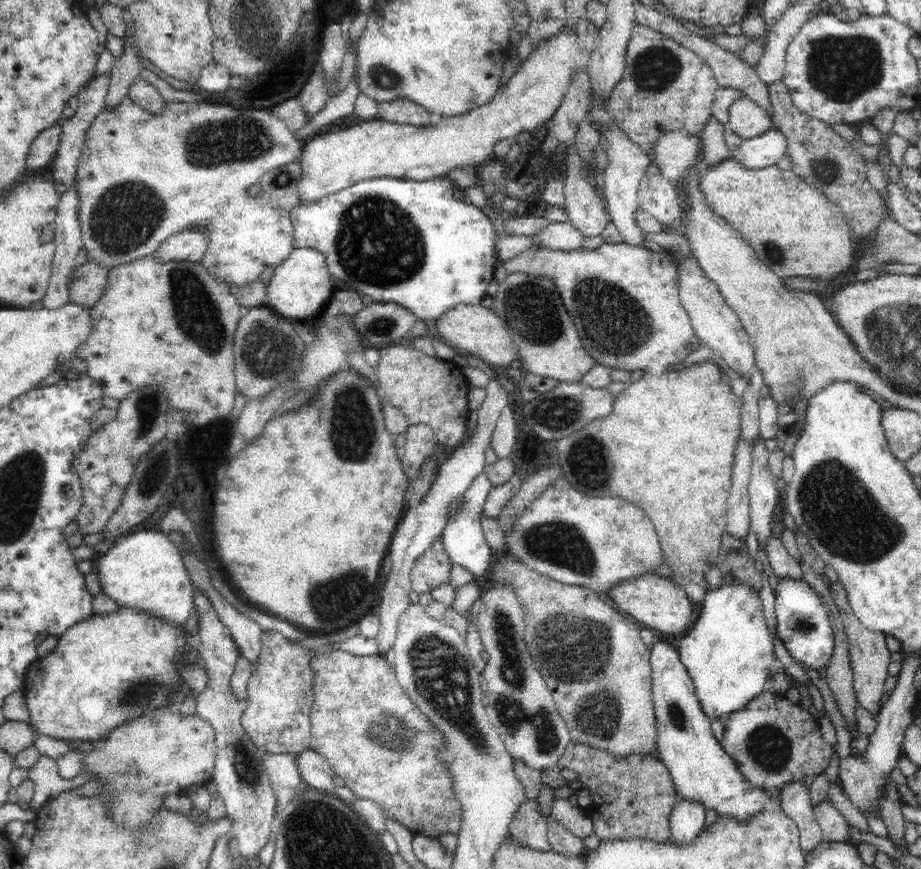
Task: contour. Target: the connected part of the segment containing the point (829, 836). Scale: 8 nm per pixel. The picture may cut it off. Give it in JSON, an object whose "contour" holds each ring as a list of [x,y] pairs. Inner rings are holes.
{"contour":[[[829,798],[822,800],[813,807],[813,813],[821,828],[824,841],[844,843],[847,839],[849,824],[846,819],[834,808]]]}

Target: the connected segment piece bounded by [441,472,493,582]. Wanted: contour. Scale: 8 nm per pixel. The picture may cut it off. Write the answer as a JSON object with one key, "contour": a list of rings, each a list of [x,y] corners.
{"contour":[[[484,472],[476,476],[467,488],[468,490],[459,499],[459,511],[449,518],[441,534],[444,550],[449,554],[451,562],[466,568],[473,575],[474,580],[479,580],[479,582],[486,574],[490,574],[493,560],[492,550],[486,542],[481,524],[483,507],[492,487],[492,483]]]}

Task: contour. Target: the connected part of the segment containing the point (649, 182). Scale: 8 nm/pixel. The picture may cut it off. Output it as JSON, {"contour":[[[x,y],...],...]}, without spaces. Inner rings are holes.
{"contour":[[[644,175],[637,194],[639,207],[654,216],[663,226],[680,217],[681,210],[677,192],[662,175]]]}

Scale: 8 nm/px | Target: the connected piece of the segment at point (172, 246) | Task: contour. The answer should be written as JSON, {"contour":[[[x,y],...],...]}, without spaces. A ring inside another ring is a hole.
{"contour":[[[188,228],[170,236],[153,253],[161,262],[200,263],[208,246],[208,233],[203,228]]]}

